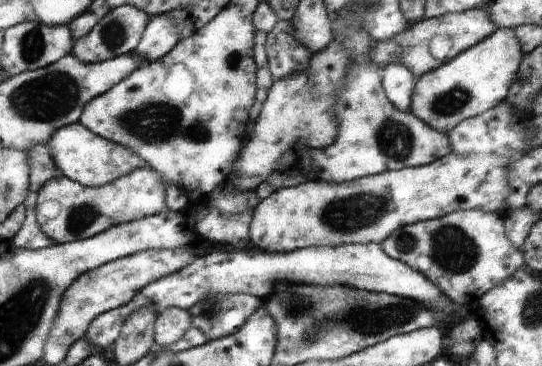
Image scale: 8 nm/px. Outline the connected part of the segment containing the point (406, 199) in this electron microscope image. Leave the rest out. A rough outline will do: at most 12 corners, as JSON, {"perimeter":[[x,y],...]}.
{"perimeter":[[524,151],[274,190],[262,251],[378,244],[460,210],[500,212]]}

